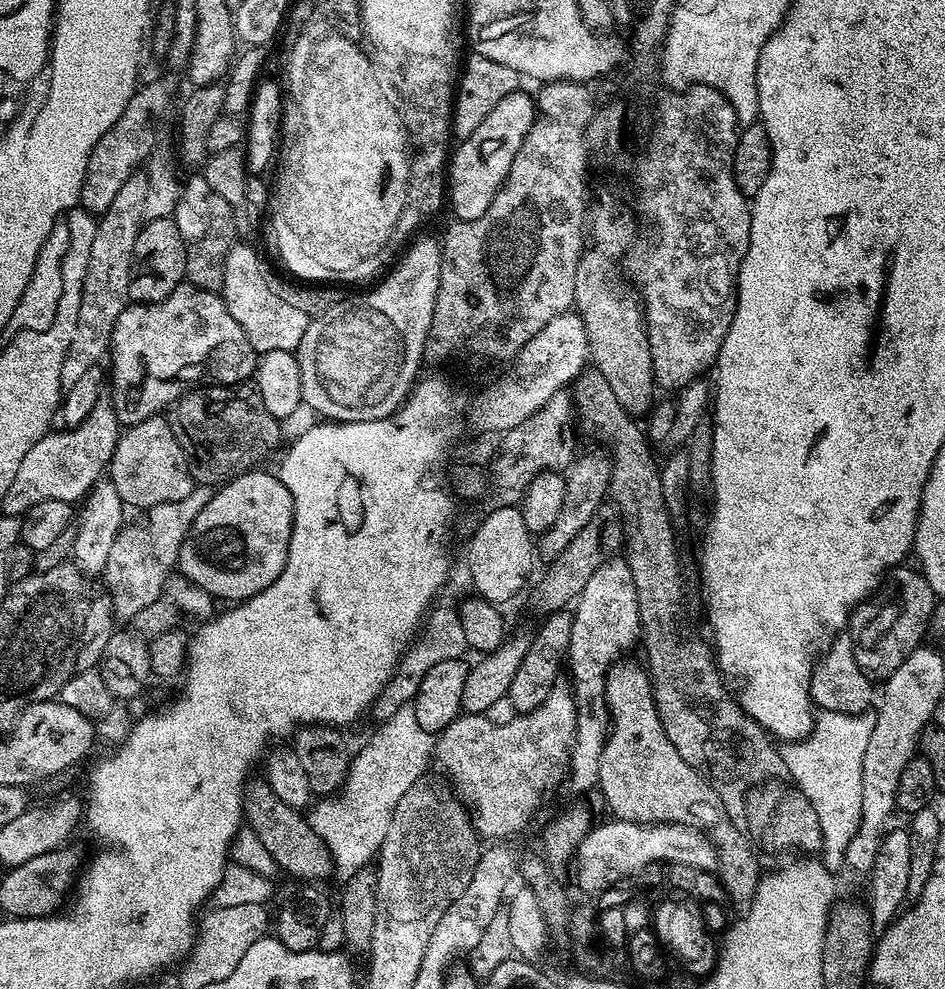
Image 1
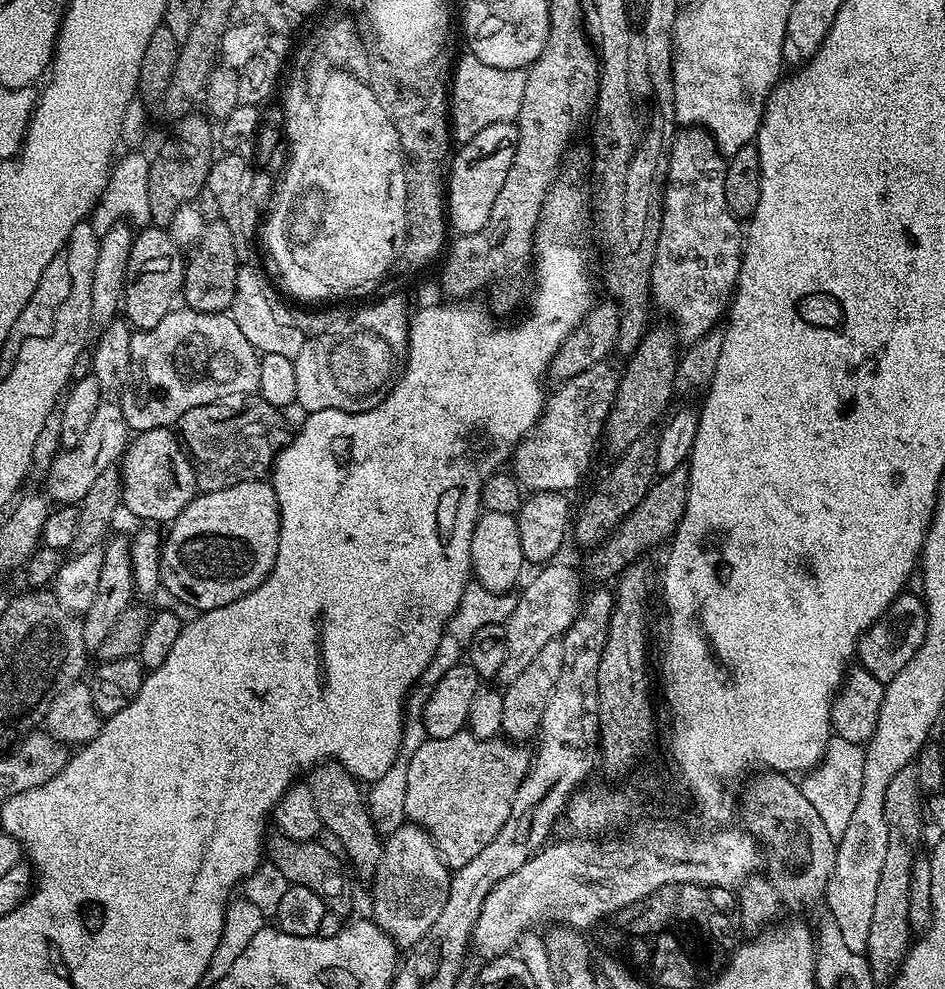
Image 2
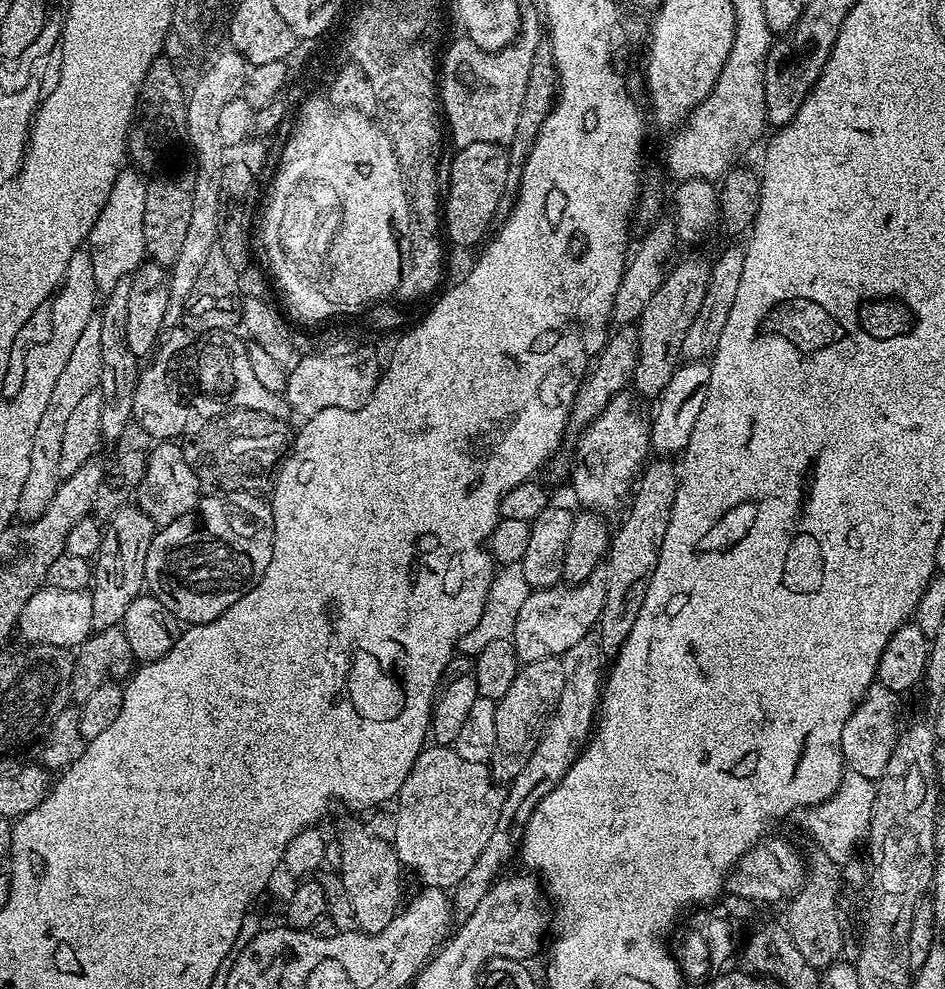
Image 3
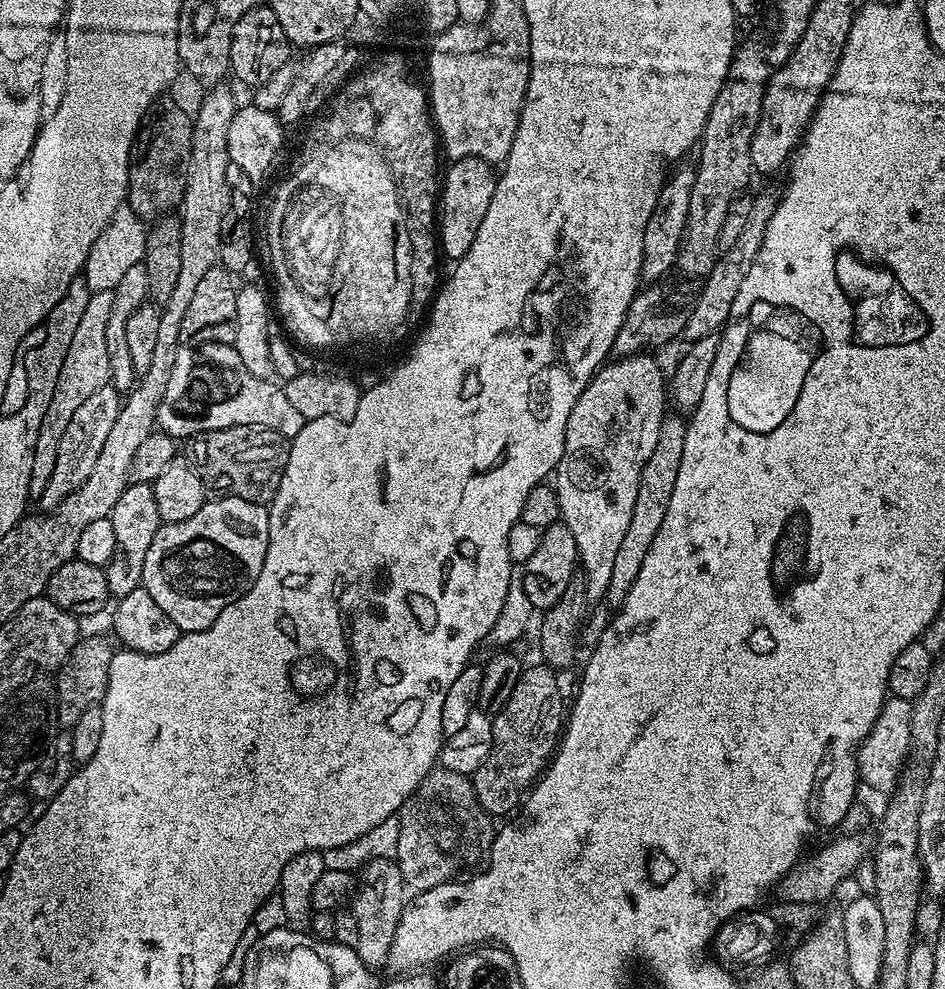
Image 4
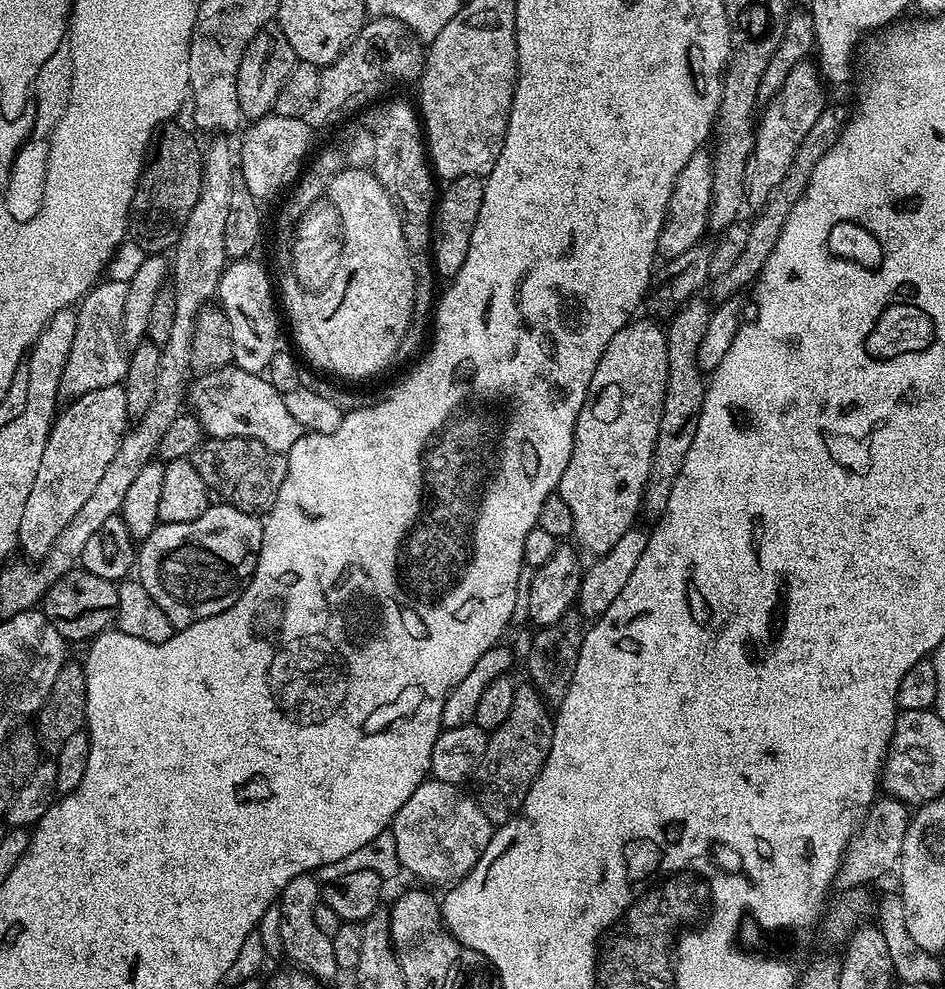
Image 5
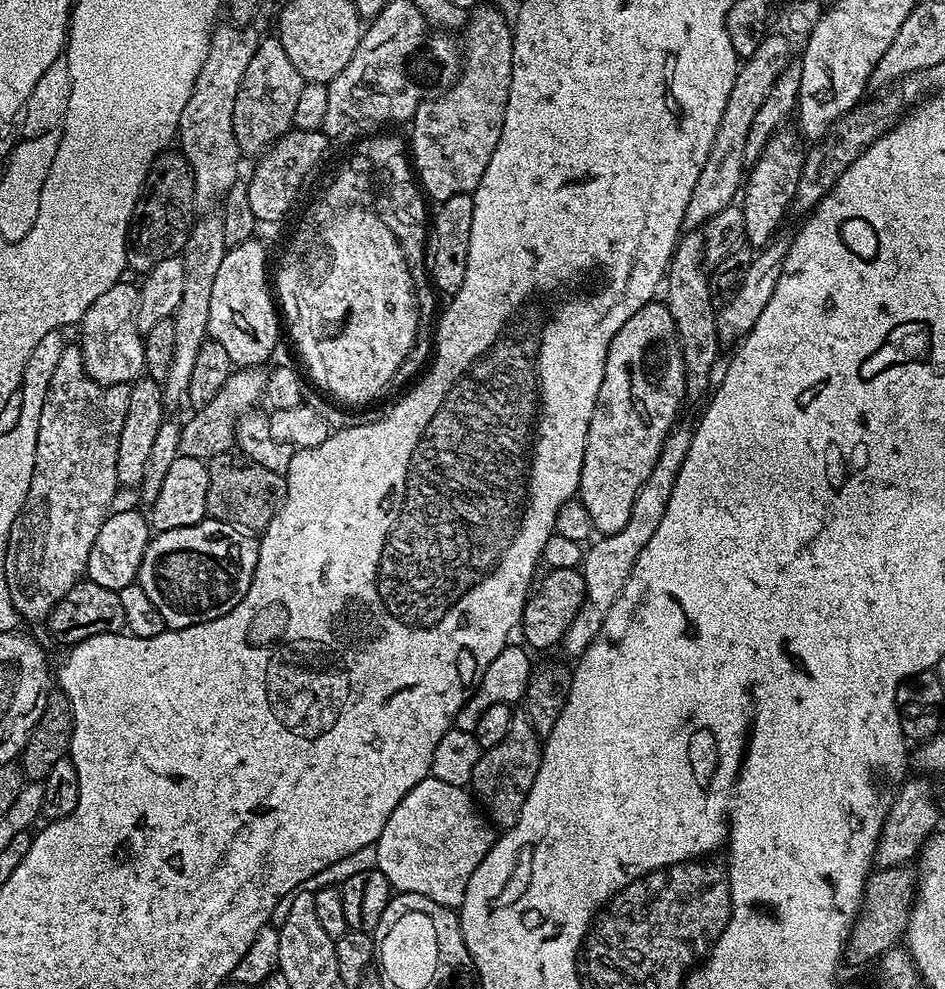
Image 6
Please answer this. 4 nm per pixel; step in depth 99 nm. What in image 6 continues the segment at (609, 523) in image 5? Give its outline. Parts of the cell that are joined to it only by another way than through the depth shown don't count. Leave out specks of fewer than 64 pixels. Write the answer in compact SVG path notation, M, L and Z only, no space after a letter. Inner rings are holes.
M663 302L642 306L610 342L600 403L590 418L586 454L582 462L578 499L590 513L599 535L617 533L626 526L642 482L650 478L662 442L677 423L676 411L684 394L684 359L674 318Z

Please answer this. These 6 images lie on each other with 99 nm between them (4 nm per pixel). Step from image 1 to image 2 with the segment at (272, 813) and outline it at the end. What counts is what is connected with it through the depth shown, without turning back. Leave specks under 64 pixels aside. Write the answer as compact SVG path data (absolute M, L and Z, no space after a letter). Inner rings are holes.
M279 834L273 836L273 840L271 837L267 841L266 856L274 867L285 875L289 885L297 884L306 886L306 890L314 890L314 894L318 894L318 898L324 900L327 911L338 914L341 918L351 917L353 915L351 914L352 884L348 881L350 872L345 861L335 851L328 849L319 839L291 840Z

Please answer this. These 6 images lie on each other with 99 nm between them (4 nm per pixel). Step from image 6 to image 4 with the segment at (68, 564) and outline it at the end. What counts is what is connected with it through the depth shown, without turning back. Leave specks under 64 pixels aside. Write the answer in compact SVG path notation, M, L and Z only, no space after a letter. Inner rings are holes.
M109 386L102 390L94 390L78 410L74 410L74 418L70 418L70 426L66 426L66 434L58 442L58 458L54 462L54 472L50 474L50 480L46 482L46 488L38 497L41 509L51 510L56 508L64 499L86 478L90 476L90 470L94 470L94 462L98 462L98 454L102 454L102 445L110 435L110 429L114 426L114 418L118 418L120 405L122 403L121 393Z

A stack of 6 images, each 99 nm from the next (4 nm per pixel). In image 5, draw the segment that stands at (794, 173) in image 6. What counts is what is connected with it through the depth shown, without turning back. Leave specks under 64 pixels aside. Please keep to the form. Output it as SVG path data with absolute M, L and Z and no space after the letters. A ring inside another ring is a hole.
M811 59L804 60L782 84L782 90L763 107L755 125L755 144L748 165L748 175L745 178L745 198L747 207L759 210L773 194L775 188L786 176L802 140L814 122L822 114L826 105L824 99L825 81L822 79L819 67Z

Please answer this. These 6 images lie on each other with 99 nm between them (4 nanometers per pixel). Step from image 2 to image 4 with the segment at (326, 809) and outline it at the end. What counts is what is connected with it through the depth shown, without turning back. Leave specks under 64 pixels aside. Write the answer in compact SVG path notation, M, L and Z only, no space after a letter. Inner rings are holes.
M395 859L371 860L363 865L364 873L359 873L360 885L350 907L354 919L358 922L356 953L360 955L367 968L379 970L388 964L390 946L394 946L394 930L398 930L398 922L404 913L406 887Z

